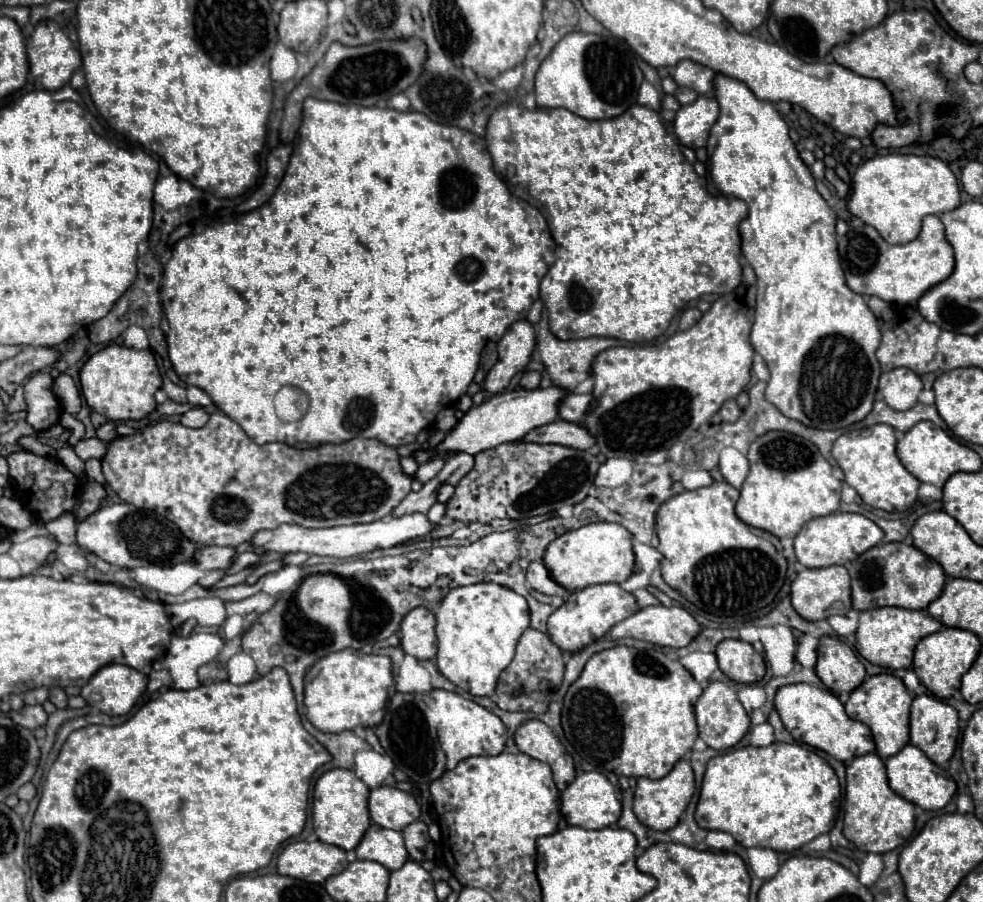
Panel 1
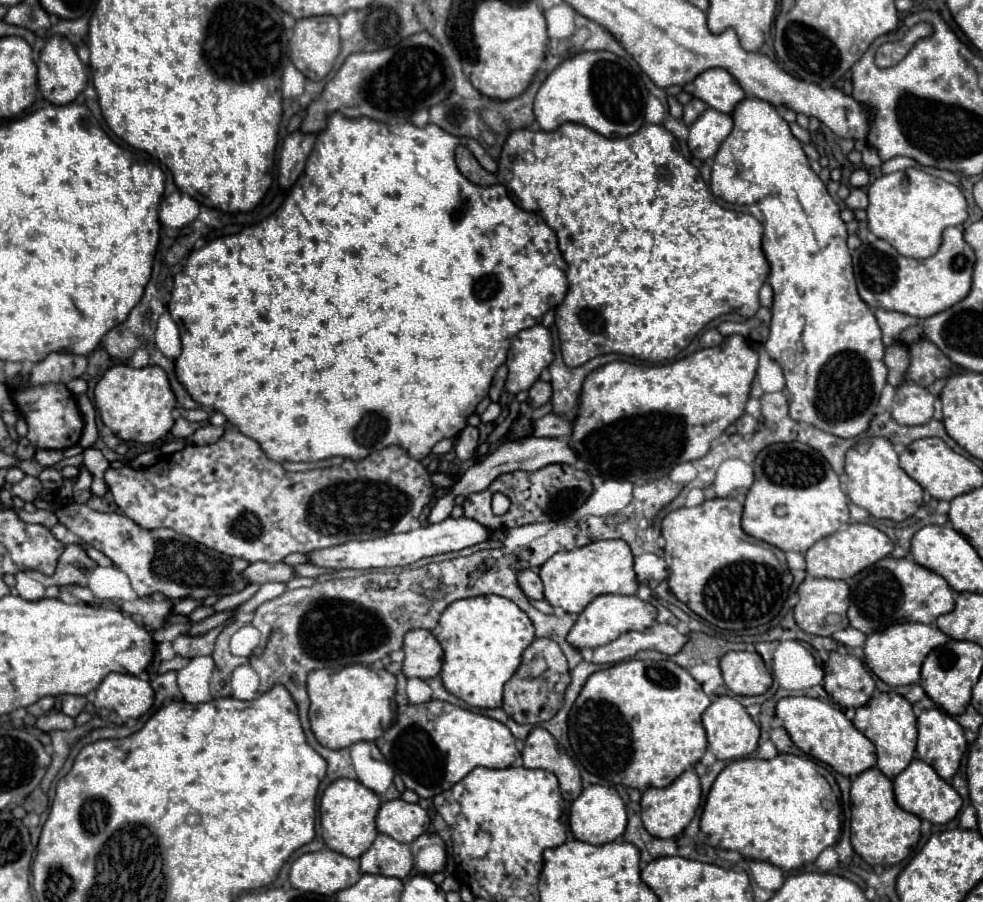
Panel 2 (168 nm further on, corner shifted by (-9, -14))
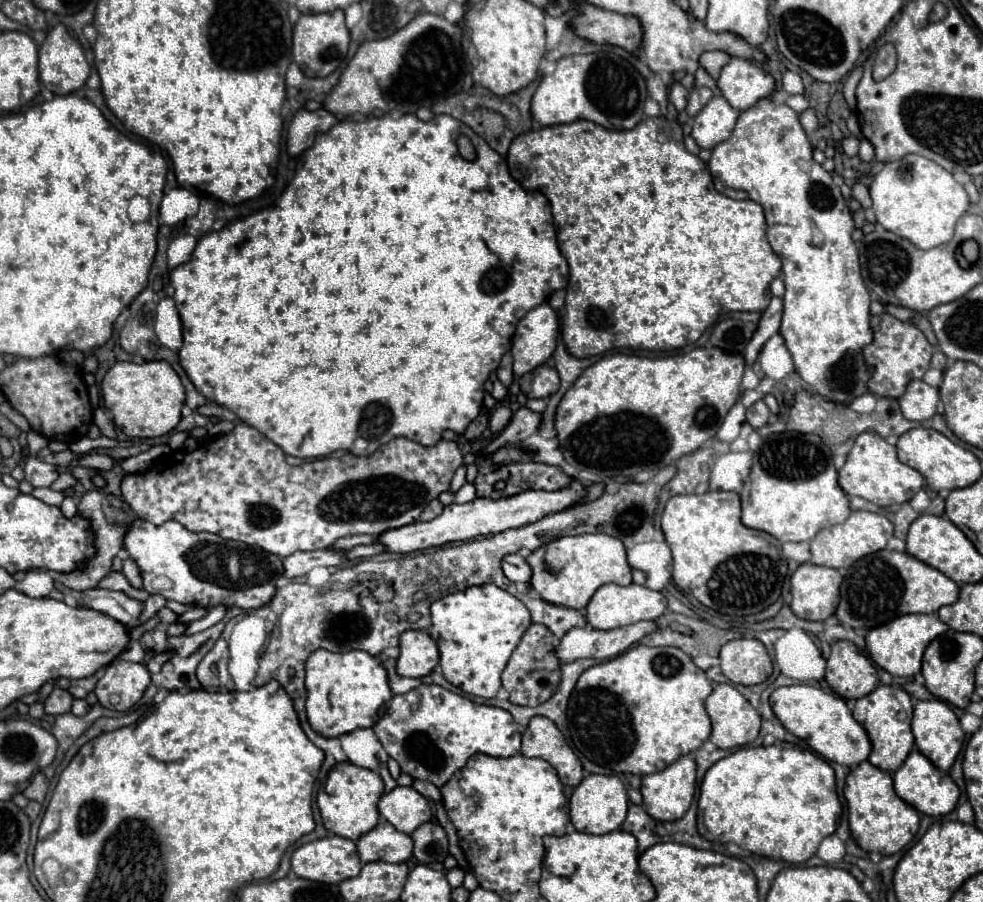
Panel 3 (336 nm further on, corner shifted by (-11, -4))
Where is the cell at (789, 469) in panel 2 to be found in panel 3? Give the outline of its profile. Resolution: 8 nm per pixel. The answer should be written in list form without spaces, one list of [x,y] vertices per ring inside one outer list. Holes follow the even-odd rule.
[[[781,434],[769,438],[753,456],[749,480],[741,492],[743,524],[763,530],[779,542],[811,540],[821,528],[841,524],[851,514],[849,498],[839,486],[829,446],[817,434]]]

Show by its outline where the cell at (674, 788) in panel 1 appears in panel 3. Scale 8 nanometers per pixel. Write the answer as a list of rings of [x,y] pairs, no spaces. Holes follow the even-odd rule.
[[[681,756],[669,768],[643,776],[643,806],[655,820],[671,822],[685,816],[695,794],[695,760]]]

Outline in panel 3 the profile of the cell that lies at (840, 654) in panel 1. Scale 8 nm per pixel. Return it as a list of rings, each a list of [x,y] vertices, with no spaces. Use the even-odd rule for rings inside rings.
[[[839,640],[831,646],[825,680],[831,690],[845,700],[867,696],[879,684],[871,658],[849,640]]]

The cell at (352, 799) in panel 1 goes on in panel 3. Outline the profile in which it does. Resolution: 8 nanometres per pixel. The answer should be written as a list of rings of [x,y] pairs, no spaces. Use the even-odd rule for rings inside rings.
[[[345,762],[345,764],[337,764],[329,772],[325,786],[317,794],[317,806],[323,824],[329,832],[357,842],[365,832],[377,826],[375,812],[379,812],[377,802],[381,796],[383,796],[383,780],[377,772],[371,772],[367,768],[357,768],[355,764]]]

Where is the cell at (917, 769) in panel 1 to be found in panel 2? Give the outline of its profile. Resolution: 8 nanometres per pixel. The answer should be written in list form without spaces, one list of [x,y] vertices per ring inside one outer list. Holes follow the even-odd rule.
[[[915,758],[893,780],[893,784],[895,784],[895,800],[897,800],[897,804],[903,810],[919,816],[921,820],[929,820],[931,824],[947,824],[947,822],[951,822],[957,816],[957,812],[959,812],[959,808],[963,804],[961,796],[953,790],[953,786],[947,784],[943,778],[939,778],[935,774],[935,770],[927,762],[919,760],[919,758]]]

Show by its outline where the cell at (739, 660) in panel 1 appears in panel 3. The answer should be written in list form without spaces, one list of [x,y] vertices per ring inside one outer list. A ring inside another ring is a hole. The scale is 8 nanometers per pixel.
[[[739,638],[727,642],[721,648],[719,660],[721,660],[721,672],[733,684],[743,686],[761,684],[773,672],[767,648],[755,638]]]

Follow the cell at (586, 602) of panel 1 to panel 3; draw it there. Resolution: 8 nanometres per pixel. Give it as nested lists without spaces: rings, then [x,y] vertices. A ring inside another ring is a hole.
[[[603,584],[587,604],[587,624],[595,630],[613,630],[627,624],[635,624],[639,620],[657,620],[667,608],[667,598],[661,592],[649,590],[639,584],[619,586],[619,584]]]

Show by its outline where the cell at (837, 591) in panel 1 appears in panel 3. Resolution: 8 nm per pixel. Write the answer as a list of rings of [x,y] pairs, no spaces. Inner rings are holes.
[[[801,564],[791,576],[791,610],[803,620],[827,620],[839,606],[843,576],[835,568]]]

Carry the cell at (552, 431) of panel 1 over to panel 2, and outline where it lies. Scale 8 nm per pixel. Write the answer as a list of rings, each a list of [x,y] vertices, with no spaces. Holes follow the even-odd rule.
[[[521,438],[521,440],[507,440],[503,442],[493,454],[489,454],[483,462],[471,466],[455,484],[453,488],[449,490],[449,494],[445,494],[443,498],[439,498],[429,514],[429,522],[443,522],[451,510],[453,510],[453,498],[455,496],[469,496],[473,492],[481,492],[481,490],[487,490],[489,484],[501,476],[501,474],[507,474],[507,472],[515,472],[515,470],[539,470],[543,466],[549,466],[549,464],[573,464],[577,462],[577,454],[575,450],[571,450],[571,446],[563,440],[555,440],[555,438]]]

